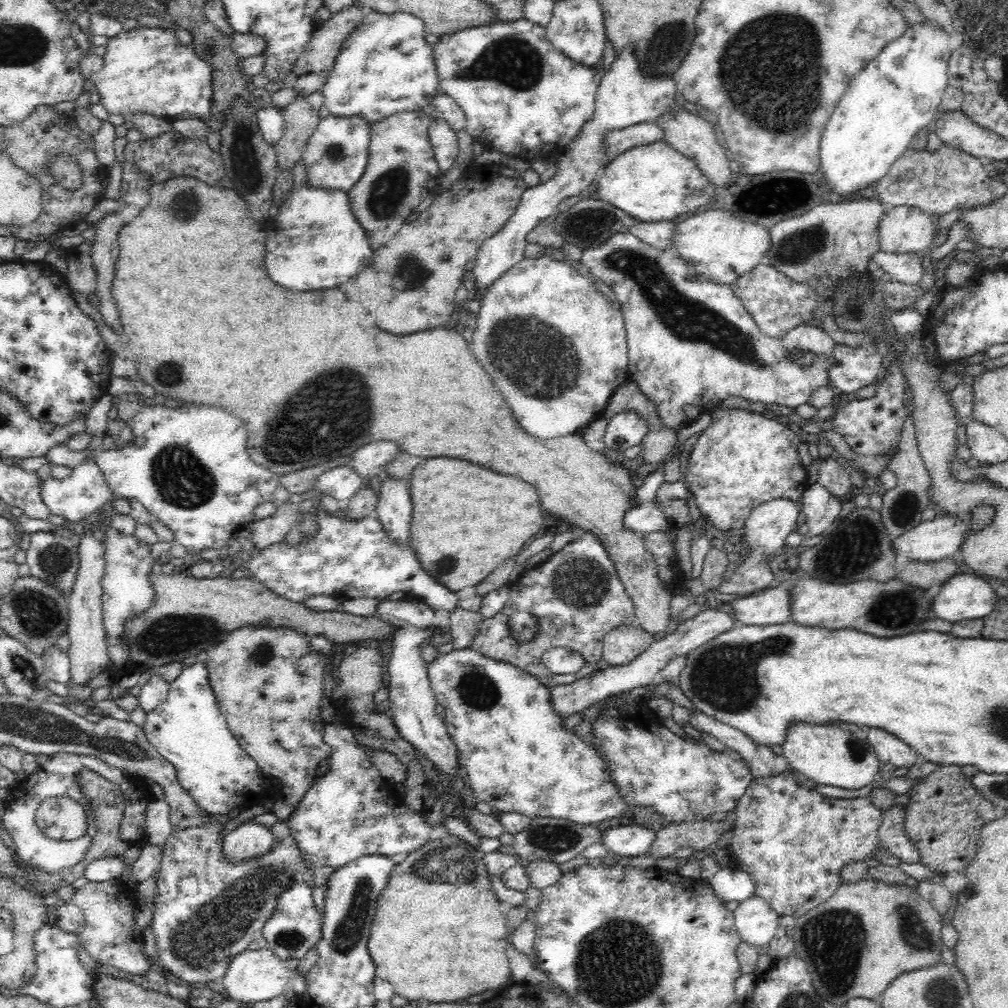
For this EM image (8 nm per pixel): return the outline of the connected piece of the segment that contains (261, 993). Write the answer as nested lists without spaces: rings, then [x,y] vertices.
[[[268,948],[256,951],[244,950],[230,961],[231,963],[224,974],[222,982],[226,988],[226,993],[242,1005],[251,1005],[280,996],[290,982],[290,968],[287,961],[278,958]]]

